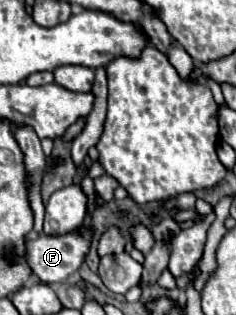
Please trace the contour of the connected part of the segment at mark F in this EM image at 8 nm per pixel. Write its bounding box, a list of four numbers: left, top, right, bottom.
[25,231,91,285]

